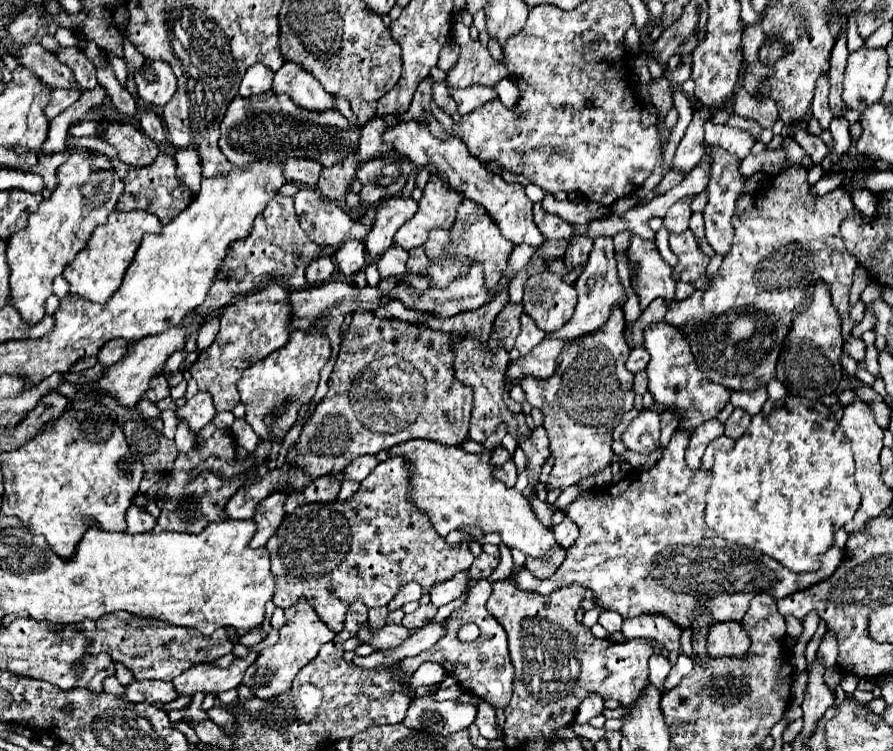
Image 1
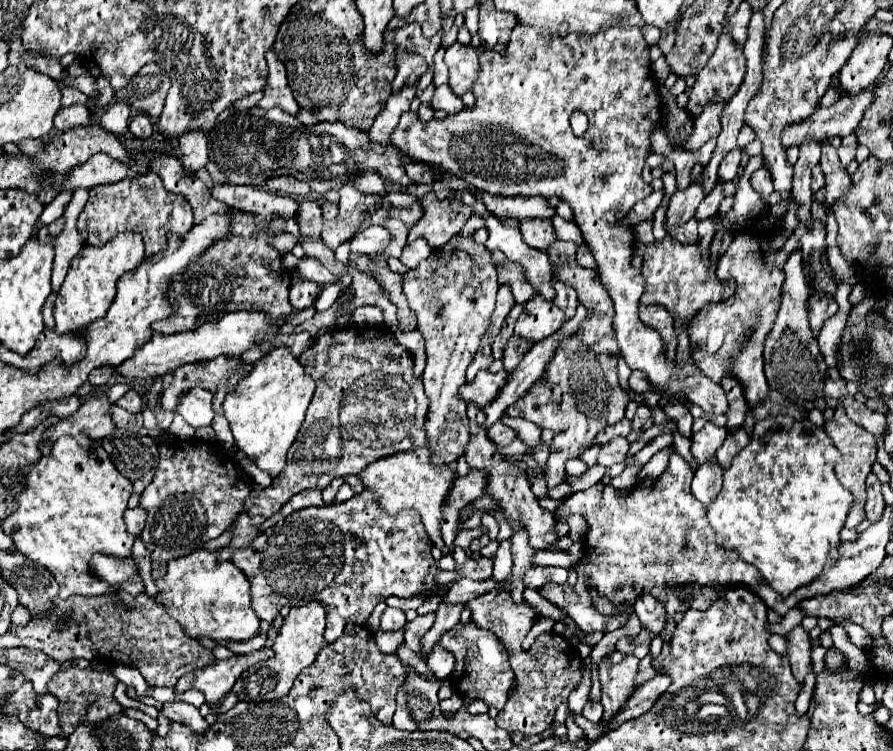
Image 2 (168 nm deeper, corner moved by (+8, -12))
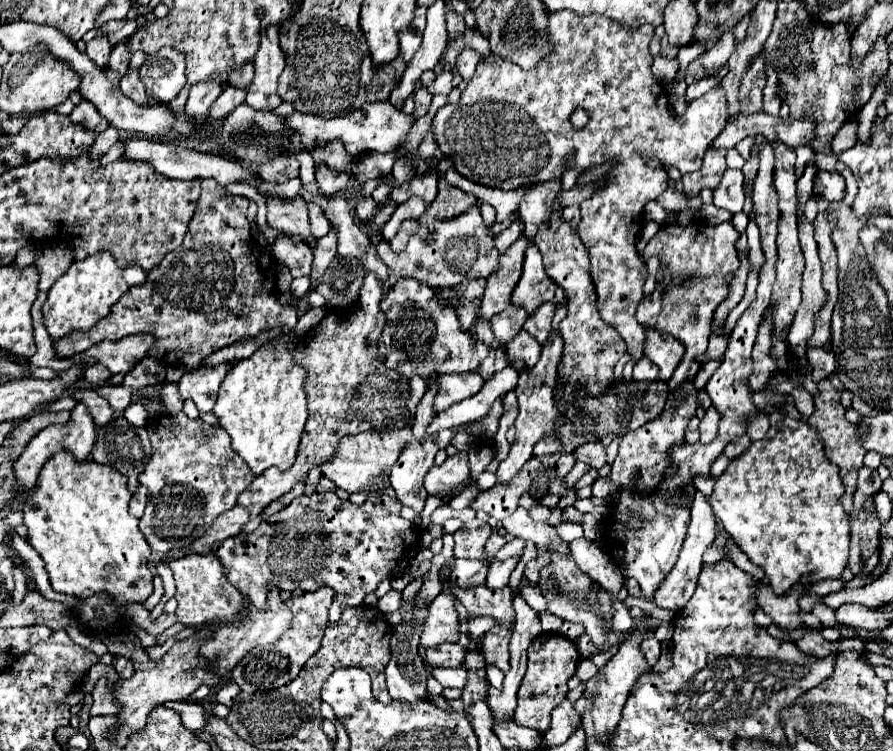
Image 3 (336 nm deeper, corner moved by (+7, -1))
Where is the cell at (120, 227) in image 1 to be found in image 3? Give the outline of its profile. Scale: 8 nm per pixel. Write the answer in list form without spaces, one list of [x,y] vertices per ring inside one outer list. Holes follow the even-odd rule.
[[[97,252],[87,256],[85,260],[77,260],[71,268],[57,278],[57,282],[49,290],[49,298],[43,306],[45,326],[53,340],[69,336],[73,330],[89,330],[101,318],[105,318],[111,306],[131,288],[145,282],[145,270],[141,266],[117,266],[117,260],[109,252]]]

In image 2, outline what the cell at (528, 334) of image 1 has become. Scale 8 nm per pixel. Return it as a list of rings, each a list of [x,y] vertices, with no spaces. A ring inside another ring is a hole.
[[[512,335],[508,339],[508,343],[504,345],[504,357],[502,357],[502,363],[504,363],[504,369],[512,371],[524,357],[524,353],[528,353],[528,349],[532,347],[532,341],[524,341],[516,335]]]

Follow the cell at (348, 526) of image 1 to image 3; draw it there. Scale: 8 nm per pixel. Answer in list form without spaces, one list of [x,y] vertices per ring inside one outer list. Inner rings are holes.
[[[321,478],[311,496],[295,498],[285,510],[269,516],[259,524],[257,530],[249,534],[237,534],[213,546],[213,552],[219,556],[225,566],[225,574],[231,584],[257,608],[267,610],[267,592],[269,584],[279,586],[279,590],[293,592],[303,582],[303,590],[317,590],[329,586],[335,590],[335,602],[331,604],[329,622],[337,622],[345,608],[361,606],[363,598],[377,590],[383,580],[395,580],[405,576],[407,566],[413,562],[421,548],[421,528],[401,516],[401,502],[393,494],[393,488],[385,492],[371,494],[361,506],[351,500],[341,500],[335,494],[335,484],[329,478]]]

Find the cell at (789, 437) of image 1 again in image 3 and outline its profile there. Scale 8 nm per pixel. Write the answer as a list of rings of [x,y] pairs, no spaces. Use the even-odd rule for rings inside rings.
[[[785,416],[781,422],[777,422],[777,426],[771,426],[767,430],[763,440],[753,442],[745,454],[741,454],[739,458],[729,462],[727,470],[715,482],[715,488],[713,488],[713,494],[711,494],[711,506],[713,506],[713,512],[719,520],[719,524],[733,536],[735,544],[749,556],[749,560],[753,564],[757,564],[759,568],[765,570],[765,574],[769,576],[773,592],[775,594],[785,594],[803,574],[811,574],[809,584],[813,584],[817,580],[823,580],[823,578],[839,578],[843,574],[843,570],[847,566],[847,556],[849,556],[849,516],[845,514],[845,510],[839,502],[843,492],[845,492],[845,484],[843,484],[843,478],[841,478],[841,470],[825,458],[825,448],[823,448],[821,438],[817,438],[817,430],[813,430],[813,426],[809,426],[803,420],[795,420],[791,416]]]

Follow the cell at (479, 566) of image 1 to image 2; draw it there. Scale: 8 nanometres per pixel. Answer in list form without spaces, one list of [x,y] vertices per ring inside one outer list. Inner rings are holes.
[[[460,547],[454,548],[453,558],[456,561],[456,571],[462,577],[470,577],[470,579],[478,579],[478,581],[492,577],[492,559],[486,559],[486,557],[472,559]]]

